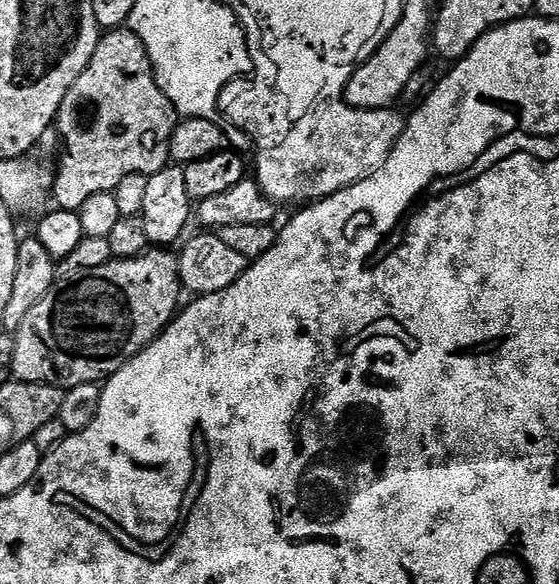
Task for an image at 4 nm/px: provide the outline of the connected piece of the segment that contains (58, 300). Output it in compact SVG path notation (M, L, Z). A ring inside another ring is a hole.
M149 250L140 256L117 260L86 274L57 283L55 288L26 314L22 326L14 334L12 376L22 382L49 384L65 390L83 384L100 384L107 381L122 366L154 343L160 333L176 319L181 307L180 258L172 250Z

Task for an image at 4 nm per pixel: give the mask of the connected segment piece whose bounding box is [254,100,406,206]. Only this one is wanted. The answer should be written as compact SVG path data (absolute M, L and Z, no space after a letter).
M338 100L330 110L330 130L316 128L316 144L312 144L312 148L324 148L324 152L300 152L300 148L308 148L308 128L302 128L300 136L296 136L296 144L292 144L288 152L264 152L264 156L254 156L254 179L280 206L304 206L325 200L377 172L386 158L390 158L398 138L402 138L405 123L405 113L395 112L392 106L353 108Z

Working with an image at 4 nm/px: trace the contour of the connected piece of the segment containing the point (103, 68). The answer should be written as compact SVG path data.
M131 30L105 31L94 50L94 58L90 58L86 70L82 70L82 74L78 74L78 82L74 82L74 86L70 86L66 98L62 98L62 106L58 110L54 121L55 131L60 131L60 136L64 139L64 157L60 160L60 173L55 173L54 176L55 207L65 212L79 212L86 202L86 198L94 198L94 194L102 194L103 192L115 192L118 182L122 182L122 178L130 178L130 174L142 174L149 177L156 172L161 172L163 168L169 167L170 142L172 141L172 135L177 123L178 113L176 108L170 102L170 98L166 98L166 94L158 86L156 75L152 69L152 63L148 57L148 51L143 42Z

